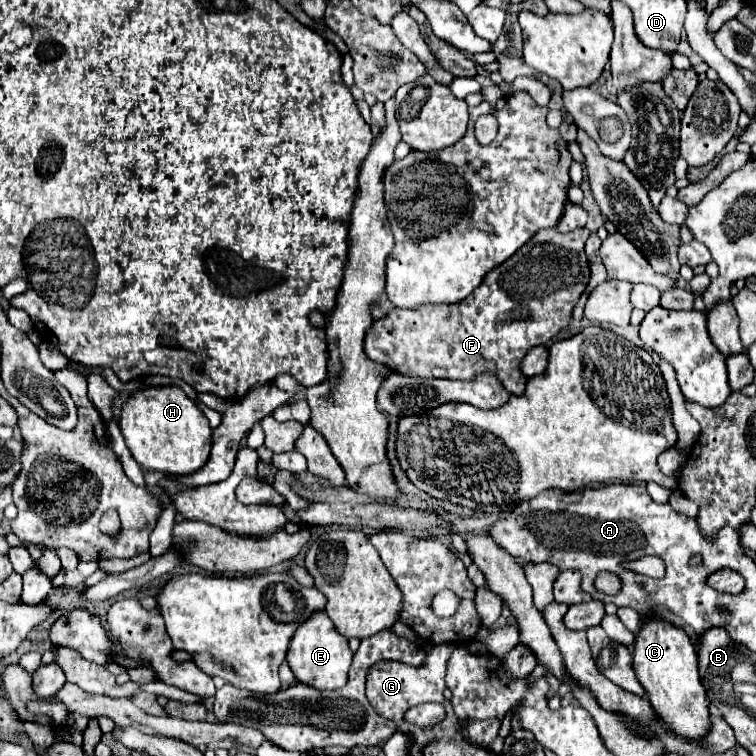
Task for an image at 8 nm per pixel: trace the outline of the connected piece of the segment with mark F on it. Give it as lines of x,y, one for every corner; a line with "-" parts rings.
540,230
528,246
522,246
508,262
496,266
484,276
484,282
464,302
456,304
424,304
414,310
394,308
380,320
376,320
364,338
364,352
370,360
384,364
386,368
404,376
422,378
448,378
448,380
472,380
480,372
494,372
510,394
522,394
526,376
520,374
518,364
528,350
544,346
558,332
568,328
572,310
586,290
590,270
584,254
584,242
588,230
572,230
560,234
558,230

